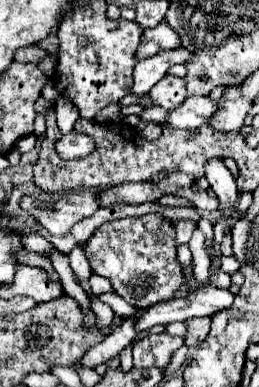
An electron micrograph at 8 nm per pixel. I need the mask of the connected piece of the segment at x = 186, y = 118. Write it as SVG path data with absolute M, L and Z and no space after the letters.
M186 97L182 105L168 111L162 125L168 125L172 129L194 131L194 129L206 125L214 111L216 111L216 105L210 103L208 97Z

